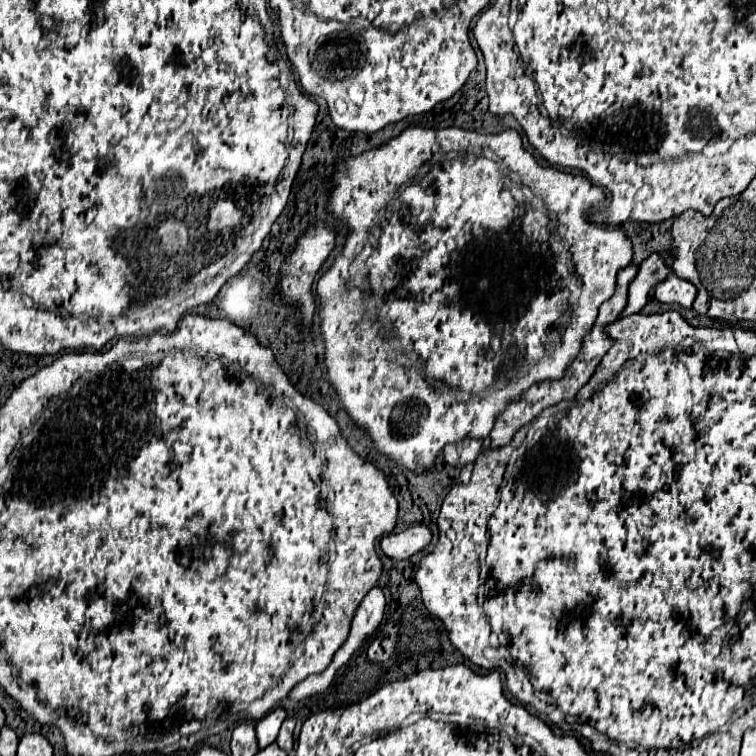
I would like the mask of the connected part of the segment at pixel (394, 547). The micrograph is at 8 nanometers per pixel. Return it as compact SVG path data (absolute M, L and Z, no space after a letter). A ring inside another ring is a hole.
M424 525L408 527L400 533L388 533L380 539L380 549L386 557L394 561L410 559L414 553L422 551L432 541L432 533Z

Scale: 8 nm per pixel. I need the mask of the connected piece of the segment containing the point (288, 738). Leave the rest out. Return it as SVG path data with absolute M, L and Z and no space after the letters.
M286 719L280 727L280 733L278 733L278 739L276 743L280 745L280 749L284 751L292 751L292 745L294 745L294 719Z

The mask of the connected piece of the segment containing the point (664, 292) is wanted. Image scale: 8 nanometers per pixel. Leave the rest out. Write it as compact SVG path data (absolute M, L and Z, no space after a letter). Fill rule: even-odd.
M670 273L662 283L658 283L658 287L654 289L654 297L660 303L678 303L690 309L696 299L696 287L690 281L684 281Z

